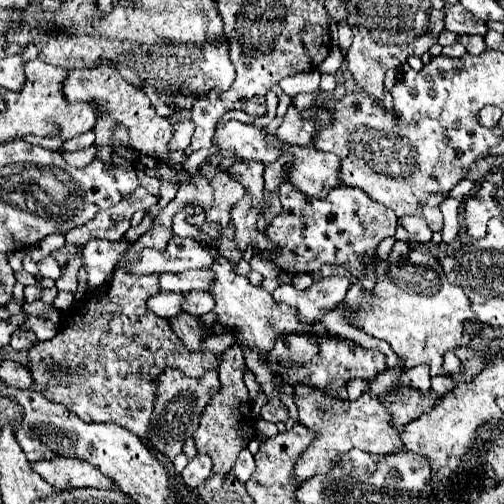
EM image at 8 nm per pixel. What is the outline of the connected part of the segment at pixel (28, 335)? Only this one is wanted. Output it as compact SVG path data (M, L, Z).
M16 330L14 334L12 334L12 342L10 342L10 346L14 348L14 350L28 350L30 346L32 346L32 342L36 342L36 336L34 336L34 332L20 332L20 330Z

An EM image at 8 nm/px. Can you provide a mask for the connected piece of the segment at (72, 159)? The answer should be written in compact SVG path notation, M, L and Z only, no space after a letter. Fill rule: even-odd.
M90 146L90 148L80 150L80 152L64 152L64 160L66 160L70 166L76 166L76 168L88 166L96 156L98 156L98 148L96 148L96 146Z

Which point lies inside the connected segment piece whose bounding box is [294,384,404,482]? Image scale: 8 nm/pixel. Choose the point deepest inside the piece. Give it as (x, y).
(340, 425)

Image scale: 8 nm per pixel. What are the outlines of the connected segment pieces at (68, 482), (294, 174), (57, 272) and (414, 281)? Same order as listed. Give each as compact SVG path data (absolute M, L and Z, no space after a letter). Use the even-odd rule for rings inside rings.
M54 458L36 462L34 470L56 490L66 490L68 486L92 486L92 488L110 488L112 478L102 474L96 466L80 458Z
M284 146L284 154L292 154L290 182L312 198L326 200L330 190L340 184L340 158L310 146Z
M50 256L46 260L40 260L38 262L38 270L44 278L52 278L52 280L58 280L62 276L62 268L56 264L56 260Z
M412 250L408 256L398 256L396 252L390 252L388 260L376 266L376 274L378 282L372 296L368 296L359 285L352 284L343 304L354 312L352 326L374 338L386 340L392 350L404 358L406 368L428 364L432 376L444 374L444 354L458 346L466 346L484 330L484 322L480 322L472 312L470 298L460 286L448 282L446 272L432 254ZM364 296L370 298L368 304L362 304Z

